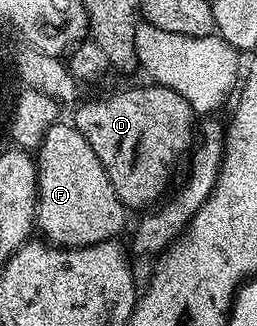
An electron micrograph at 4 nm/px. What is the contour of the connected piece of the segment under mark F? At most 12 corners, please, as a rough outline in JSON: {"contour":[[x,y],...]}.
{"contour":[[78,128],[38,142],[36,217],[47,242],[117,238],[125,205]]}

